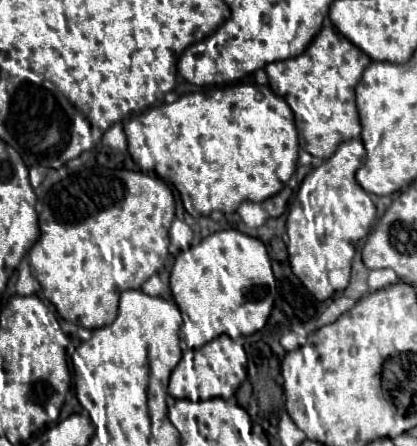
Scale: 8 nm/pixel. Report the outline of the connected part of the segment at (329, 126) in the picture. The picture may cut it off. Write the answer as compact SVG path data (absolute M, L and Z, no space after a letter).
M324 26L308 46L308 52L266 66L270 88L274 94L290 102L294 110L302 150L316 158L328 160L340 142L360 136L355 88L370 62L372 60L336 28Z

